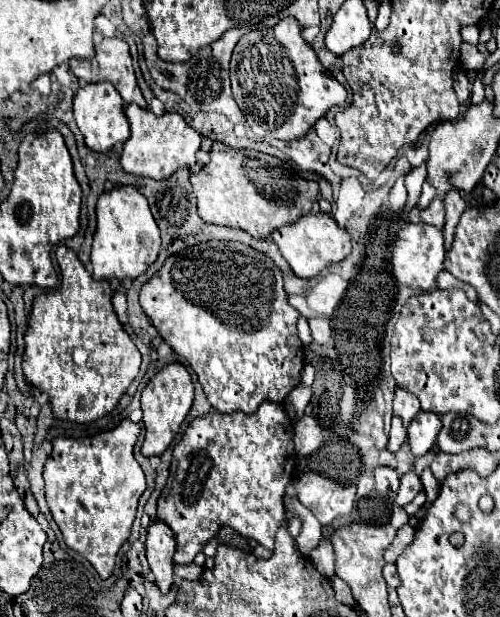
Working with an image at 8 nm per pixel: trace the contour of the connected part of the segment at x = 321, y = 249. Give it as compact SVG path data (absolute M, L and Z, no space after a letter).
M317 213L317 215L305 215L301 217L297 223L293 225L285 225L277 231L273 231L273 241L279 247L281 255L285 257L285 261L289 263L289 267L293 269L293 273L297 277L317 277L325 267L329 267L331 263L343 261L349 253L351 253L351 239L349 233L345 229L341 229L331 215L325 213Z

